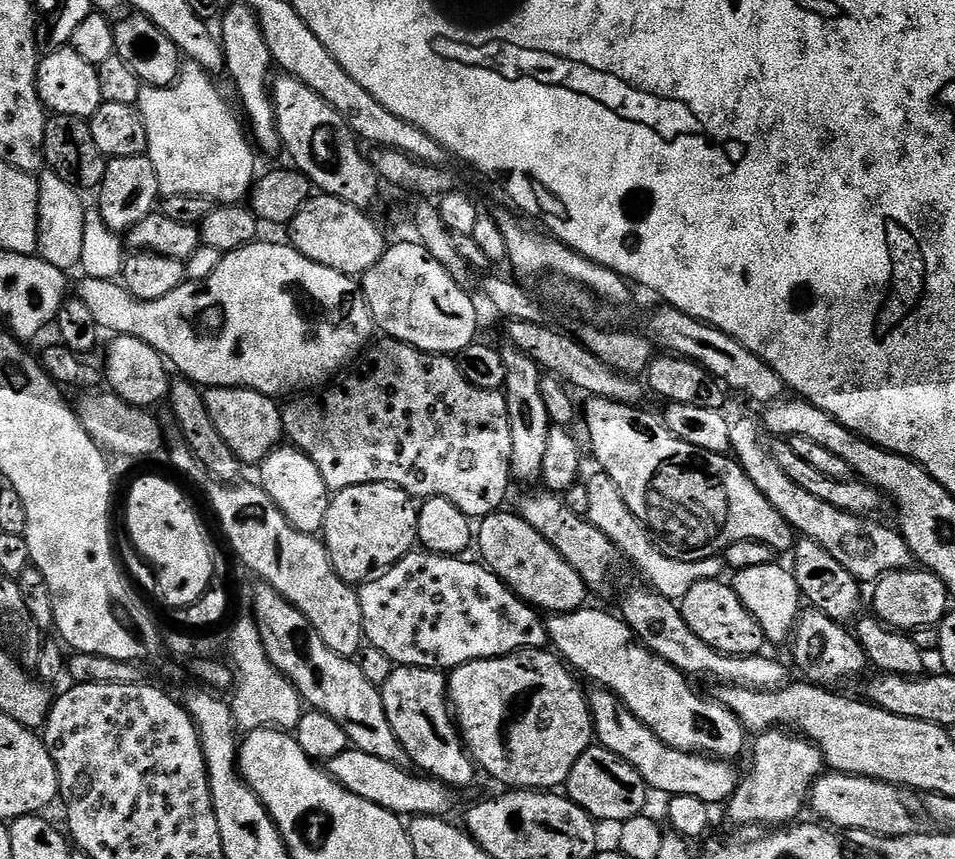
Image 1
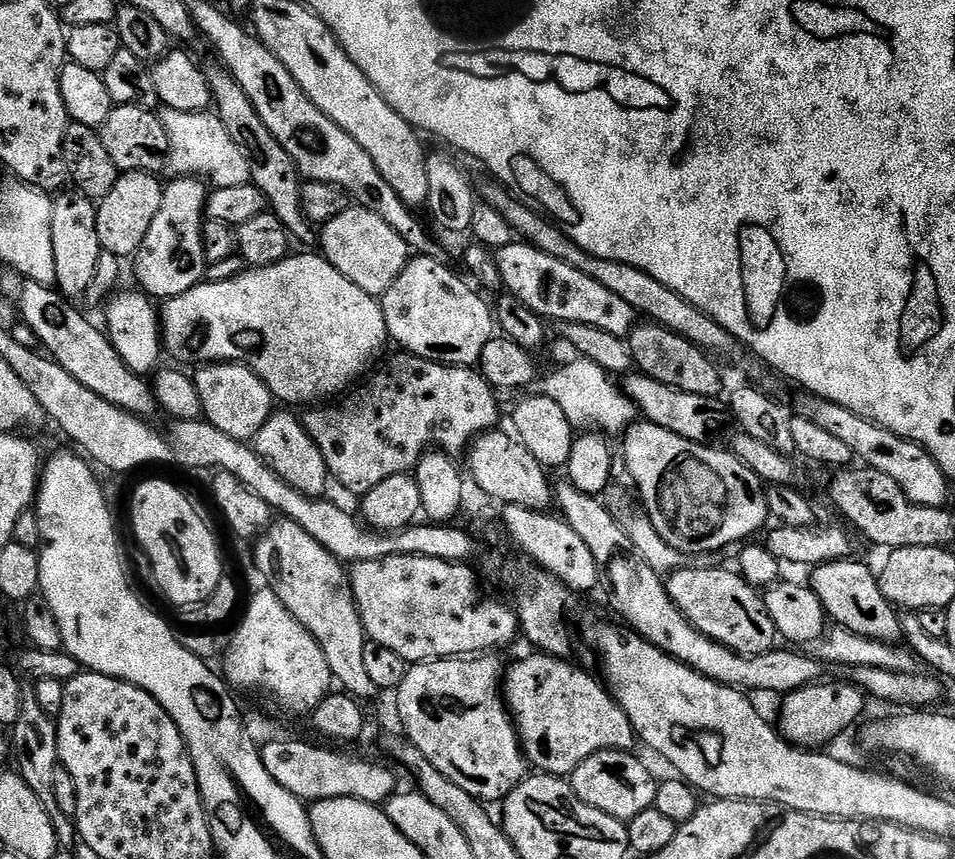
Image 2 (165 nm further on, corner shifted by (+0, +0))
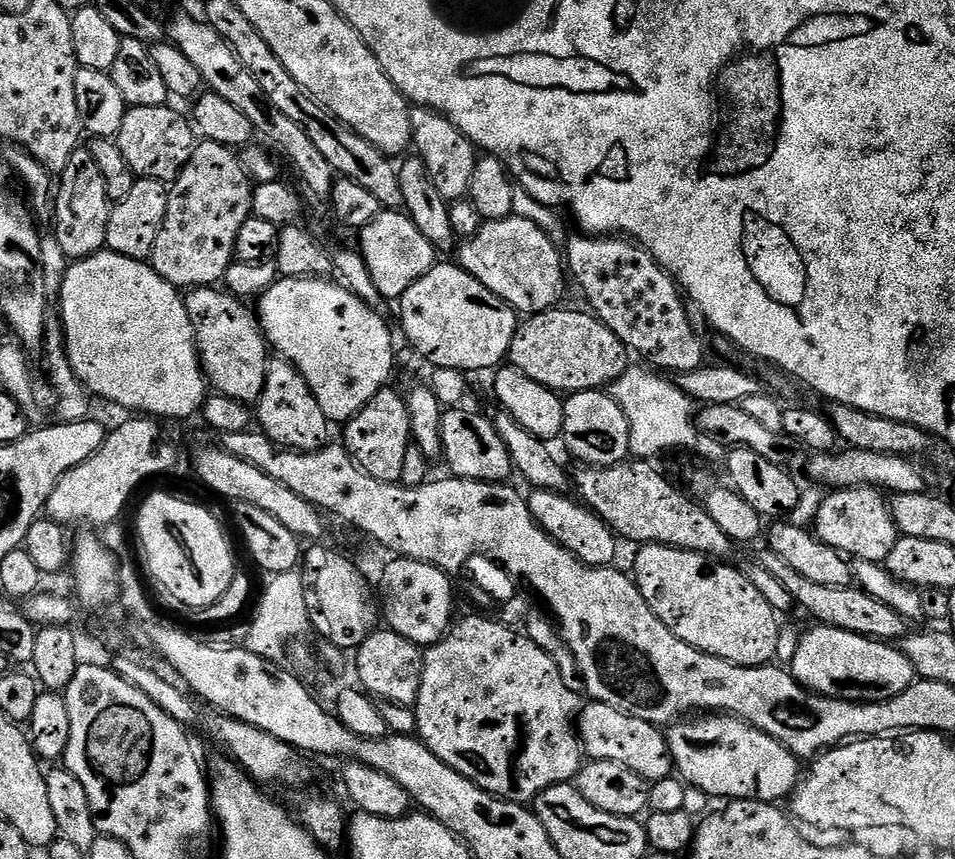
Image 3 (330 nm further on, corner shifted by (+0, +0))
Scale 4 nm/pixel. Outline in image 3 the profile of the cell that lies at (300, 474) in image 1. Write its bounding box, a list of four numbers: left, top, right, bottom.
[254,358,330,452]

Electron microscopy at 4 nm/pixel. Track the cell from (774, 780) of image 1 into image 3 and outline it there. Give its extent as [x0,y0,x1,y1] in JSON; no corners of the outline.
[790,623,918,702]

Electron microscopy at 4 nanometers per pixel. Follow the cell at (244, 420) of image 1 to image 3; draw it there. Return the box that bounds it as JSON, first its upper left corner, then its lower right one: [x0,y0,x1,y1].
[184,286,270,406]

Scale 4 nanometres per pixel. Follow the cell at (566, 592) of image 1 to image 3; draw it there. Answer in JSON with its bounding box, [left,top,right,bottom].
[526,488,618,568]

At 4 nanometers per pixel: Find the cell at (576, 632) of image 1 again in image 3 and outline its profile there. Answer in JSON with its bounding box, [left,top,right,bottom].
[666,714,802,804]

